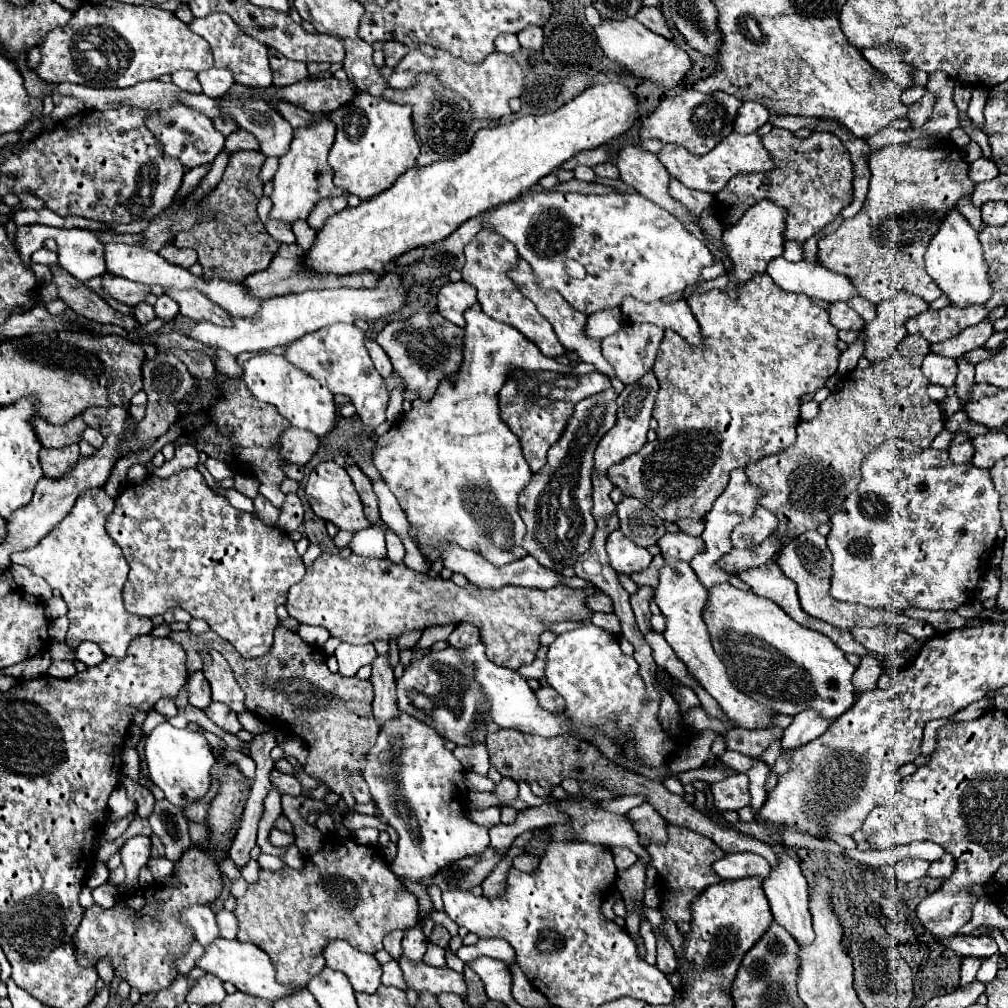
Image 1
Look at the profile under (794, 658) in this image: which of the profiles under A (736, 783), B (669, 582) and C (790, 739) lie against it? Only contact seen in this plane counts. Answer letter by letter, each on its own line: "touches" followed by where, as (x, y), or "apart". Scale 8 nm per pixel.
A: apart
B: touches (724, 664)
C: touches (817, 714)

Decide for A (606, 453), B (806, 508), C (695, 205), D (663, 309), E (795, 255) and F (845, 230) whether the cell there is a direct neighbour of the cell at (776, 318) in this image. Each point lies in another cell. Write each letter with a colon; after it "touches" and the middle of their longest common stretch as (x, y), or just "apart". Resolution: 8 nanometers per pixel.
A: touches (658, 383)
B: touches (780, 450)
C: apart
D: touches (698, 325)
E: apart
F: apart

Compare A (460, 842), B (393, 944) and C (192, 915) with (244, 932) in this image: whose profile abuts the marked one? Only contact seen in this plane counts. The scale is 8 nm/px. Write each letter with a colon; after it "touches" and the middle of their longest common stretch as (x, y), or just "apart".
A: touches (393, 871)
B: touches (388, 933)
C: apart

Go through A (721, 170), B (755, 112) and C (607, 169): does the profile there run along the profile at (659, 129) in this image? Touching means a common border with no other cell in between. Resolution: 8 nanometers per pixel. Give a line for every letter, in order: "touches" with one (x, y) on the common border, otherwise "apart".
A: touches (695, 153)
B: touches (737, 115)
C: apart

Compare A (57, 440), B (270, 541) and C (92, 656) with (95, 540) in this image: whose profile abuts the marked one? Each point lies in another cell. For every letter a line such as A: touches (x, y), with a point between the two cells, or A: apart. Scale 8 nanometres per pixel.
A: apart
B: touches (126, 561)
C: touches (95, 642)

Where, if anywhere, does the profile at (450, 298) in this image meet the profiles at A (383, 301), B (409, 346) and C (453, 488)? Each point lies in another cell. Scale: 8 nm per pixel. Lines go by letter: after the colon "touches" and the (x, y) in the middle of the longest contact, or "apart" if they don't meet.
A: apart
B: touches (448, 319)
C: touches (465, 311)

